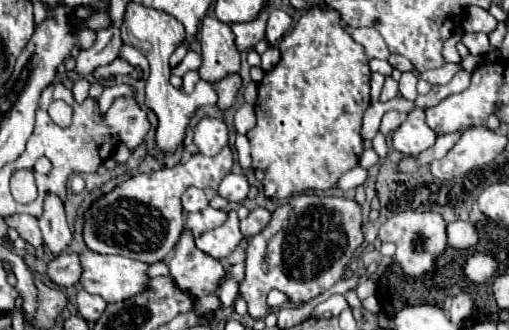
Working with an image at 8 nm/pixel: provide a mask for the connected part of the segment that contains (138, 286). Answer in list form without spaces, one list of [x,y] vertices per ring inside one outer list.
[[[83,251],[79,253],[79,257],[83,265],[81,283],[85,291],[93,295],[101,295],[107,303],[119,303],[125,299],[133,299],[137,297],[137,293],[143,293],[145,289],[149,289],[149,281],[151,281],[147,275],[149,265],[145,265],[143,261],[133,261],[121,255],[99,255],[93,251]]]

